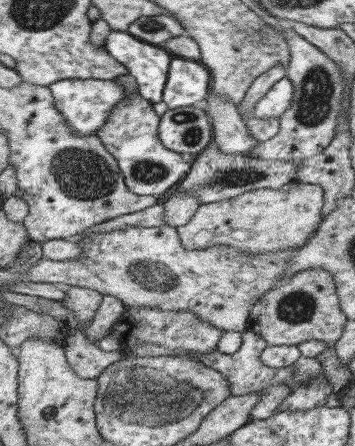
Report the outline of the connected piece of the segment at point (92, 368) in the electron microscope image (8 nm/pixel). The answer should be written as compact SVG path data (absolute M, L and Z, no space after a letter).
M69 329L61 344L69 368L83 379L95 379L109 364L119 362L122 352L103 352L98 344L93 344L85 339L80 329Z

